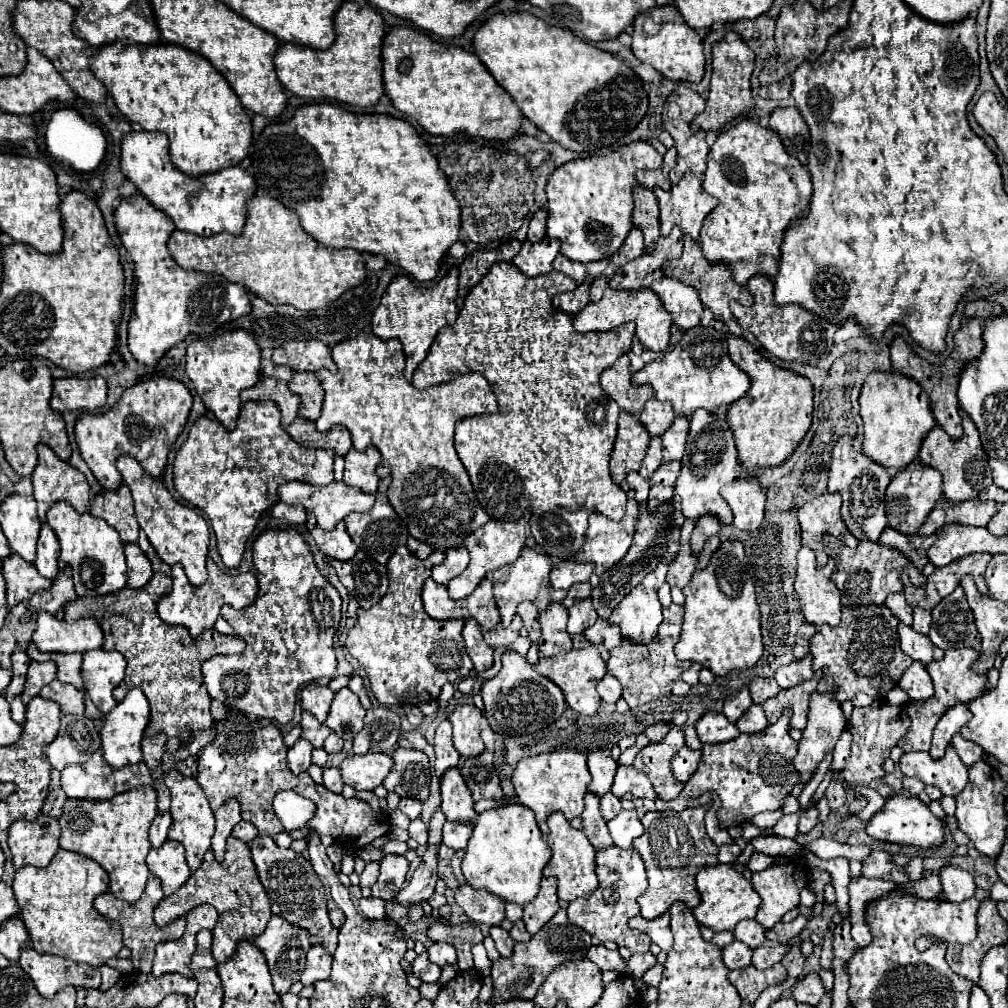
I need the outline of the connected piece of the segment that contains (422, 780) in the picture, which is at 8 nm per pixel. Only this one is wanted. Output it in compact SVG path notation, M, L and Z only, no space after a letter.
M401 747L393 751L393 767L383 781L387 791L397 793L399 797L425 801L429 797L429 783L429 759L423 751Z

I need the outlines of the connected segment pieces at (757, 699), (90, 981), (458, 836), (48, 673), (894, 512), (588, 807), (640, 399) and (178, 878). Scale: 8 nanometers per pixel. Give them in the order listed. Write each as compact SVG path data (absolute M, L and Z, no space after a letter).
M753 679L753 683L749 685L751 691L751 699L753 703L763 703L765 699L771 699L779 693L779 685L775 683L775 679Z
M23 949L19 965L33 979L37 991L49 999L67 985L97 989L101 983L97 967L67 961L57 955L41 955L35 949Z
M445 823L443 825L443 843L455 851L465 849L471 837L473 827L463 827L461 823Z
M31 661L29 663L29 673L27 673L27 681L25 681L25 691L21 695L23 703L27 705L33 697L39 695L39 691L51 683L57 677L57 665L53 661Z
M919 461L907 467L907 471L899 471L889 483L885 497L889 527L903 535L915 535L941 497L943 495L939 495L939 471L927 471L927 467L919 467Z
M591 793L585 795L585 811L581 813L581 819L583 819L583 833L587 835L587 839L591 841L591 845L597 851L613 845L607 825L599 815L599 797L597 795L591 795Z
M619 357L603 375L601 375L603 391L629 415L639 415L643 405L653 397L651 387L635 387L631 383L629 357Z
M165 841L163 847L151 849L147 855L147 867L161 879L161 887L167 897L183 887L183 883L191 877L191 869L185 861L185 849L175 841Z

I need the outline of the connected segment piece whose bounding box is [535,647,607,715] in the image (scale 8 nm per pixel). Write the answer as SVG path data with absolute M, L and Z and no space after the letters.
M587 647L581 651L571 649L567 655L557 655L557 659L541 657L541 663L535 665L535 671L545 675L547 679L551 679L563 691L565 703L579 715L593 715L599 709L601 697L595 687L597 687L597 681L601 681L607 675L607 665L593 647Z

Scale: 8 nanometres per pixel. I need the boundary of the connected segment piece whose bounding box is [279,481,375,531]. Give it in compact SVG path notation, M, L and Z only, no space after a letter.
M333 481L331 485L325 485L325 487L315 487L315 485L307 485L307 483L285 483L279 487L279 499L287 505L303 505L307 511L311 511L317 517L317 525L325 531L331 531L349 513L369 511L375 503L375 495L363 493L359 489L347 487L345 483L337 483L337 481Z

